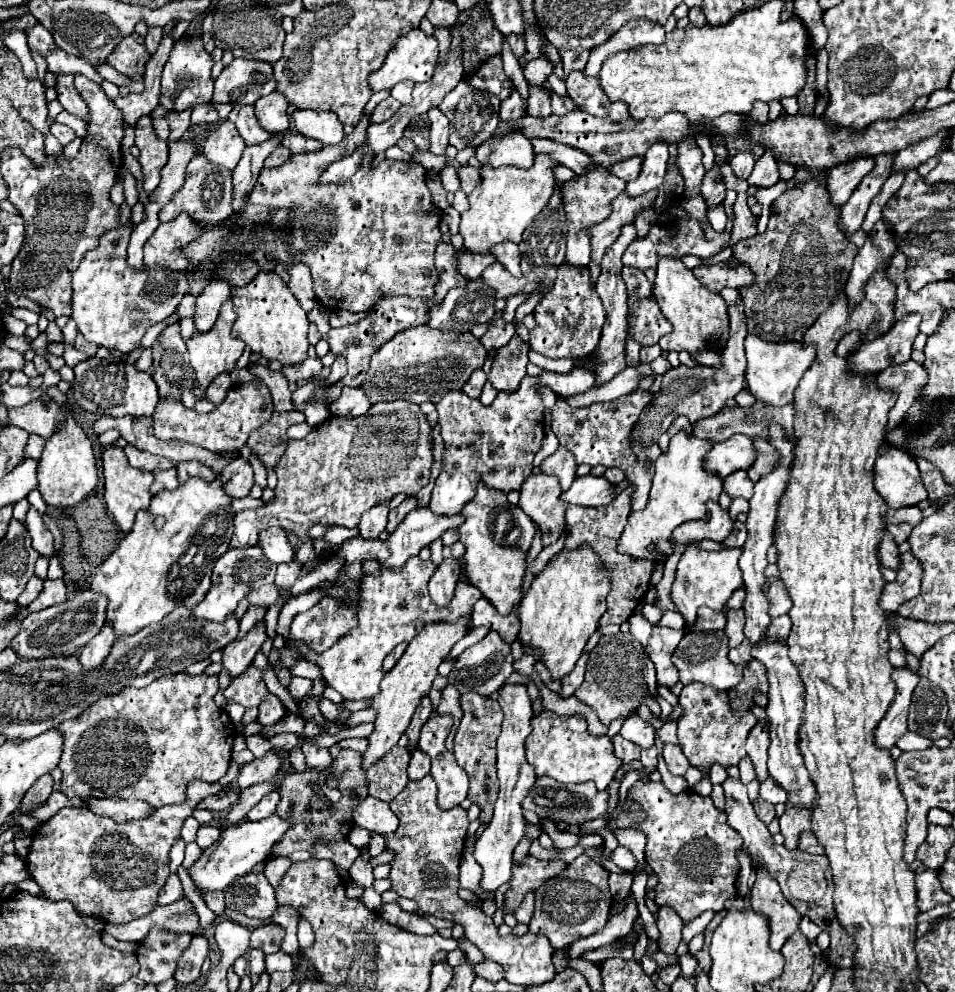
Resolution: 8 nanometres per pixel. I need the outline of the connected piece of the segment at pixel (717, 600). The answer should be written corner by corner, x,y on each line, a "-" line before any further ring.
687,546
685,554
679,560
677,578
671,590
671,598
687,624
693,624
695,614
701,606
709,606
711,610
719,612
725,606
725,602
731,598
731,594
737,588
741,588
741,570
737,566
739,556
741,556
741,548
707,552
697,546

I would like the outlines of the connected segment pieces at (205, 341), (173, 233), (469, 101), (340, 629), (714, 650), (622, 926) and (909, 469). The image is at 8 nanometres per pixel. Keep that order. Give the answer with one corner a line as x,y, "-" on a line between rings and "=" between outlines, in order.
227,300
227,302
221,306
221,312
219,312
219,318
217,318
215,326
213,326
209,332
195,332
195,334
191,336
191,340
187,340
187,348
189,348
189,356
191,356
191,366
193,366
193,370
195,370
195,388
193,388
193,394
195,394
197,400
205,398
205,392
207,392
209,384
215,380
215,376
219,376
219,374
223,374
223,372
233,372
235,362
237,362
239,356
243,354
245,344
231,334
233,322
235,322
233,302
=
181,212
175,220
159,224
157,232
149,236
145,244
147,266
169,266
171,270
185,270
187,260
181,250
197,240
207,228
201,228
187,212
=
461,82
457,84
439,104
441,112
450,120
449,143
457,150
463,150
467,146
477,146
489,140
489,136
499,126
499,102
497,96
489,92
481,92
477,88
471,88
469,84
=
323,598
317,606
293,618
291,640
303,640
321,654
353,626
357,626
355,608
341,606
337,598
=
723,630
717,632
687,632
683,636
683,640
679,642
679,646
675,648
671,660
673,666
679,672
679,680
683,684
693,684
693,682
701,682
707,686
713,686
717,690
729,690
733,686
737,686
741,682
743,676
743,668
745,664
731,664
727,658
727,636
=
629,896
627,900
627,906
623,912
615,914
609,924
605,928
601,928
601,932
595,932
593,936
587,936
587,938
581,938
577,942
573,942
569,954
579,958
583,952
587,950
597,950
597,948
603,948
607,944
613,944
613,940
617,938
623,938
627,932
631,932
633,928
633,920
639,916
637,912
637,902
633,896
=
885,446
875,462
875,490
891,508
917,506
927,500
919,468
909,454

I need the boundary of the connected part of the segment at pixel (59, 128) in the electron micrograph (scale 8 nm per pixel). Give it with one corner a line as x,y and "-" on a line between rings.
51,124
51,134
61,142
61,146
67,146
73,138
75,138
75,132
69,128
69,126
63,126
63,124

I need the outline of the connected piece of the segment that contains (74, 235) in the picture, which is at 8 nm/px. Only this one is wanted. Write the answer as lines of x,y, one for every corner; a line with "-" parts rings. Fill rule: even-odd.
77,74
75,88
89,106
87,134
75,158
45,156
45,162
37,166
15,146
1,154
1,176
9,186
7,198
23,216
27,232
27,248
13,260
11,290
29,292
31,300
53,310
55,316
71,316
71,274
83,254
97,248
103,232
119,226
119,206
111,202
109,190
123,166
123,114
89,78
-
27,284
33,284
31,290

